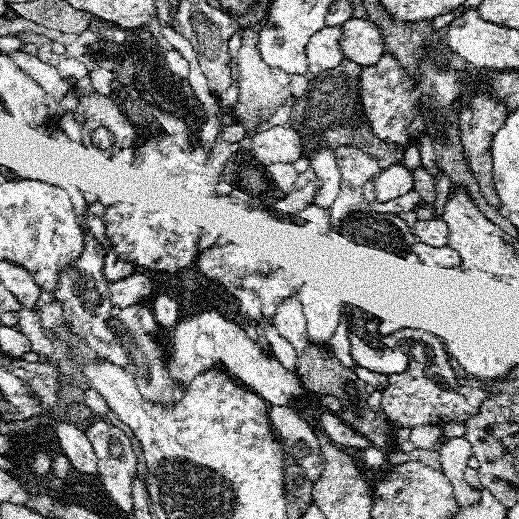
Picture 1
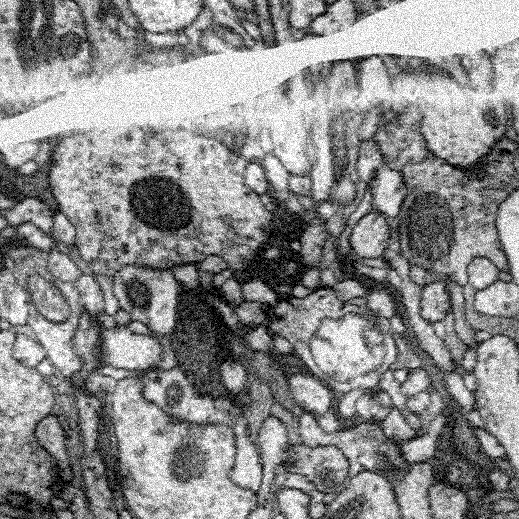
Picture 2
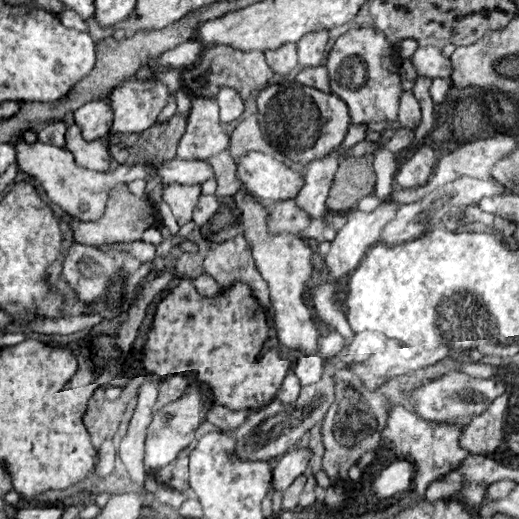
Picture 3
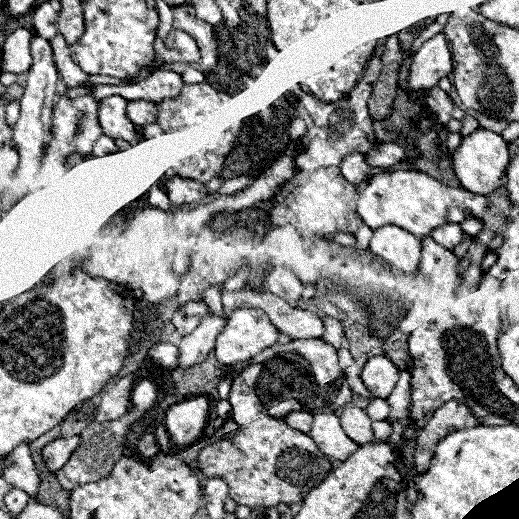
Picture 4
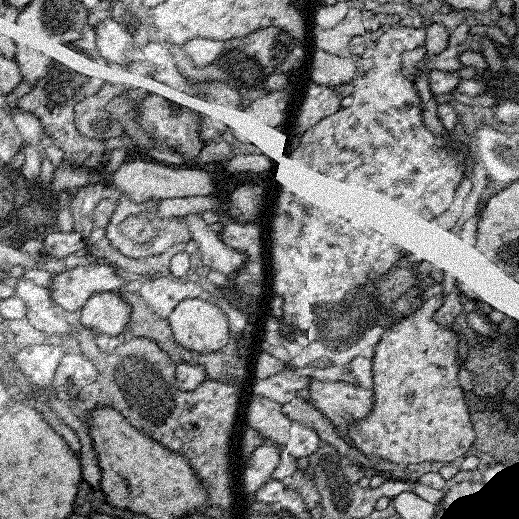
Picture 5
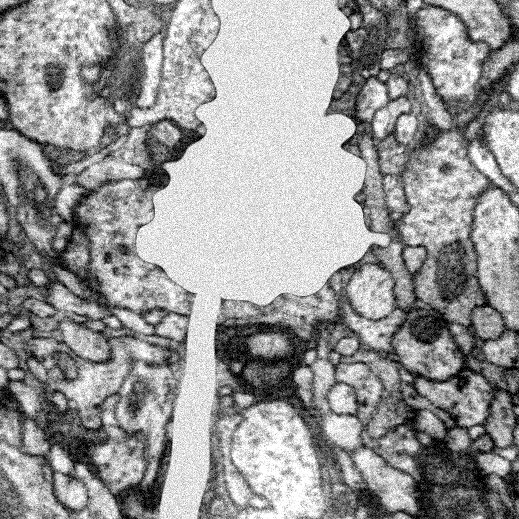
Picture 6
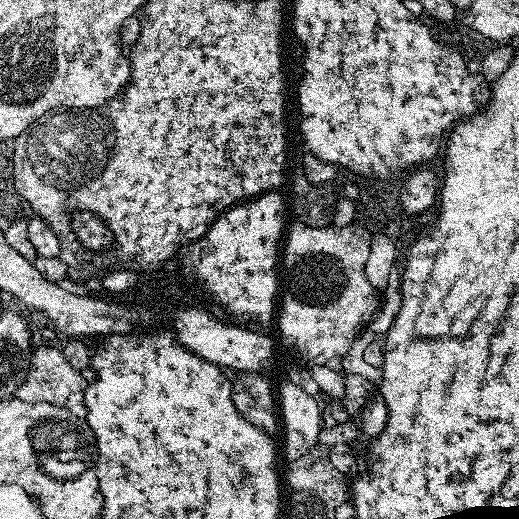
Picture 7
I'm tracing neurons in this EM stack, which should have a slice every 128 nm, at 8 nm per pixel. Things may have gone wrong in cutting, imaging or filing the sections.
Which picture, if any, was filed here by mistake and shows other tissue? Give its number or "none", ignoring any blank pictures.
7

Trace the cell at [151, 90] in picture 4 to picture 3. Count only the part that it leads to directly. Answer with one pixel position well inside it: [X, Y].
[225, 419]

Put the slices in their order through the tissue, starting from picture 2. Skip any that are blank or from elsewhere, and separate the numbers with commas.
2, 5, 6, 3, 1, 4

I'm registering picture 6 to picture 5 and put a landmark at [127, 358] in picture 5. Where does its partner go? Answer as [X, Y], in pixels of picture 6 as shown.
[445, 304]

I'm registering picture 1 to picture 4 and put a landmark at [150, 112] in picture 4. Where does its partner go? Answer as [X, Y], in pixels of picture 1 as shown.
[128, 247]

